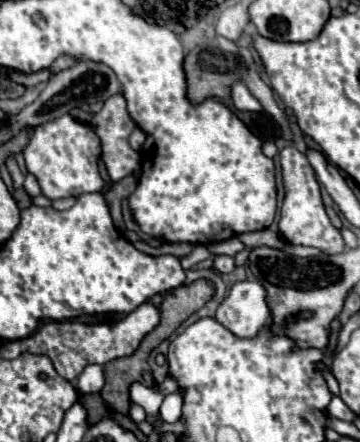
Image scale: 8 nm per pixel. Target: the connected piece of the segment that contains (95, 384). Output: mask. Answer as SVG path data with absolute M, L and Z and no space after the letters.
M99 364L85 366L85 370L77 378L77 390L81 394L85 394L85 392L99 392L103 388L103 384L105 384L105 378L103 378L103 368Z

